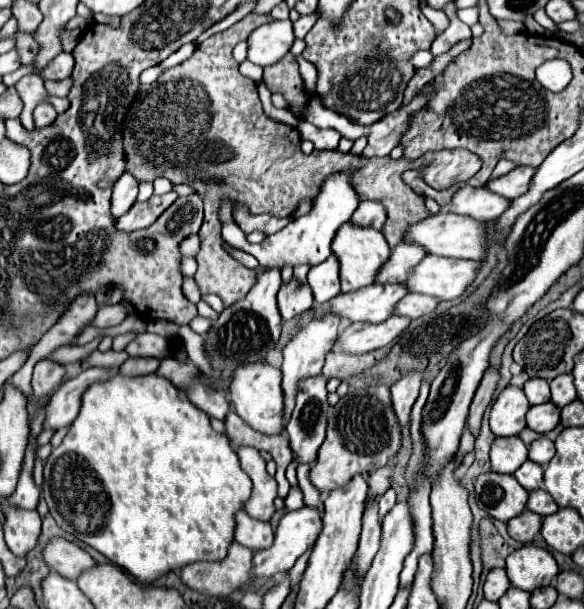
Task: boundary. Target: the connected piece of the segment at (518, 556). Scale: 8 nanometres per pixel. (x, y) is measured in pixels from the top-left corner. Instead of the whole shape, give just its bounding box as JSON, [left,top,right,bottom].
[507,546,559,592]

